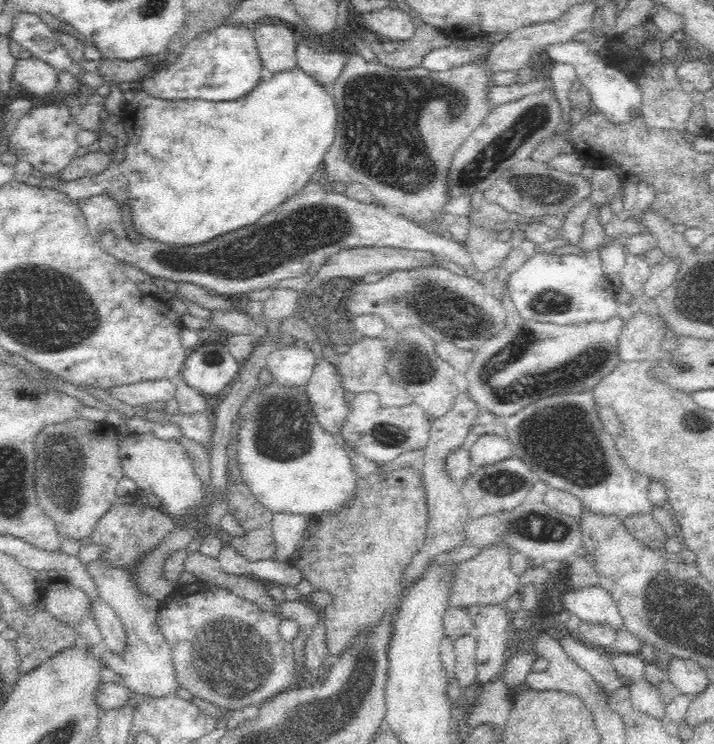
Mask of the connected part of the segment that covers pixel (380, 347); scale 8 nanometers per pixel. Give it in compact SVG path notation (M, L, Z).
M356 338L352 342L352 348L350 352L346 354L336 354L336 350L330 346L324 346L324 360L332 362L338 366L338 372L340 372L340 378L342 378L342 384L344 384L344 390L346 392L352 392L352 394L358 394L358 392L376 392L380 394L380 400L382 400L382 406L386 408L402 408L402 406L410 406L412 400L406 396L406 392L392 382L392 378L386 374L386 360L388 360L388 346L382 338L374 340L374 338Z

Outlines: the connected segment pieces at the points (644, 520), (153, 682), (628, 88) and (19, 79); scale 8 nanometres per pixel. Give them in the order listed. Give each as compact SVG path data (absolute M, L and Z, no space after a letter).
M652 516L626 518L624 526L626 526L626 532L630 536L634 536L634 540L640 542L644 548L664 550L664 544L666 544L668 534L662 530L662 526Z
M98 558L96 562L86 564L88 576L94 580L96 590L100 594L100 600L106 602L118 616L124 634L126 634L126 648L120 654L110 654L104 652L100 654L100 670L104 670L108 676L116 678L124 686L128 686L136 694L150 694L154 698L162 698L164 694L178 694L180 684L176 682L174 670L172 670L172 658L170 658L170 646L166 644L166 638L160 634L158 628L158 616L162 602L150 600L142 596L132 580L132 574L128 568L116 568L108 560Z
M558 42L558 44L550 44L550 46L540 46L534 52L538 56L546 56L554 64L570 64L570 66L574 66L576 74L578 74L578 82L590 94L592 112L596 112L606 124L624 126L628 122L638 120L636 116L644 108L644 96L642 96L640 86L630 82L628 76L624 76L614 64L604 60L600 54L592 54L590 50L586 50L584 44L578 44L578 42Z
M40 58L16 60L12 68L12 80L26 88L28 94L46 98L58 90L58 70Z

